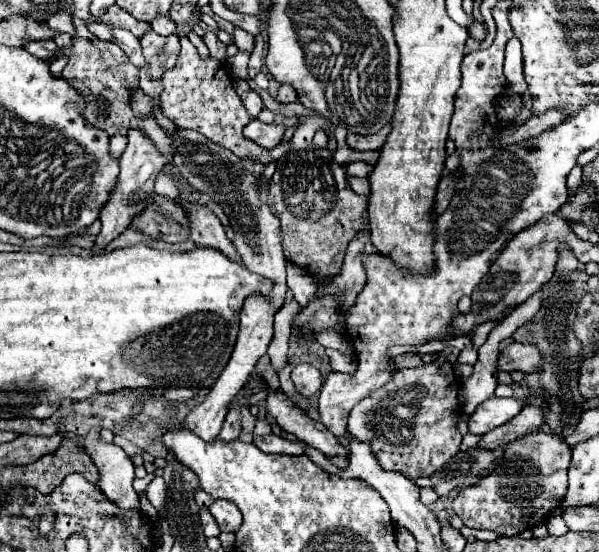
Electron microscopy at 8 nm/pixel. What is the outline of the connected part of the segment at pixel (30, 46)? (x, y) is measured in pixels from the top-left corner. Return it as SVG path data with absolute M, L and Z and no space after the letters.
M47 40L47 42L27 42L27 46L23 46L23 48L29 50L31 54L35 54L41 60L47 60L51 54L55 54L57 44L53 40Z

